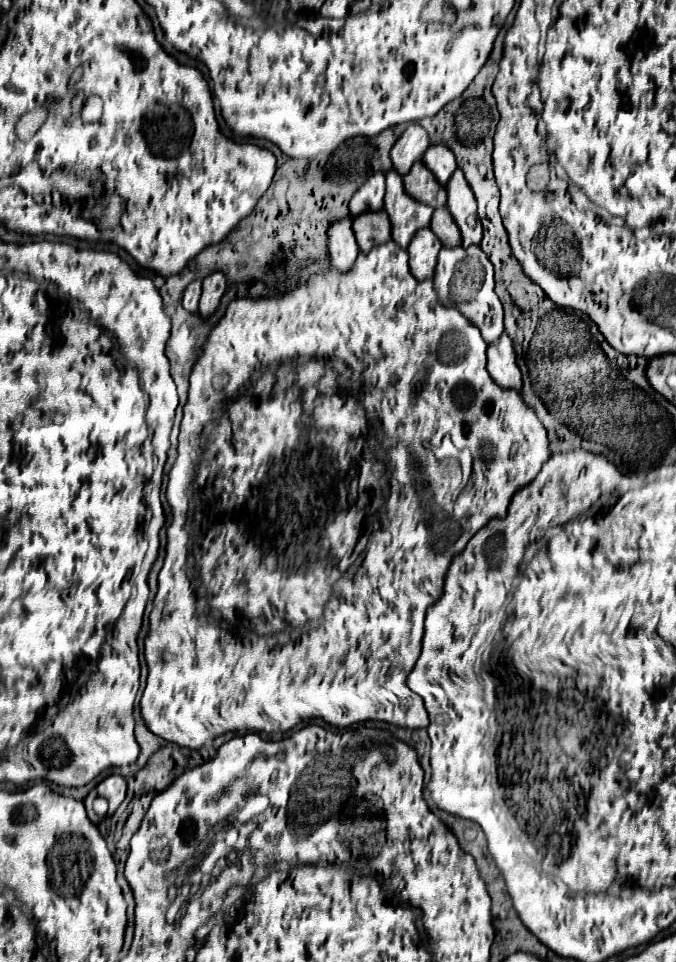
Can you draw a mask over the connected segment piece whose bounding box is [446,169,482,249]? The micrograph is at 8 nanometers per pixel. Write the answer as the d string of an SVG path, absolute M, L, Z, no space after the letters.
M458 169L446 185L448 191L448 211L456 219L456 225L462 233L462 247L470 247L472 243L480 243L482 225L476 215L476 197L464 179L464 173Z

